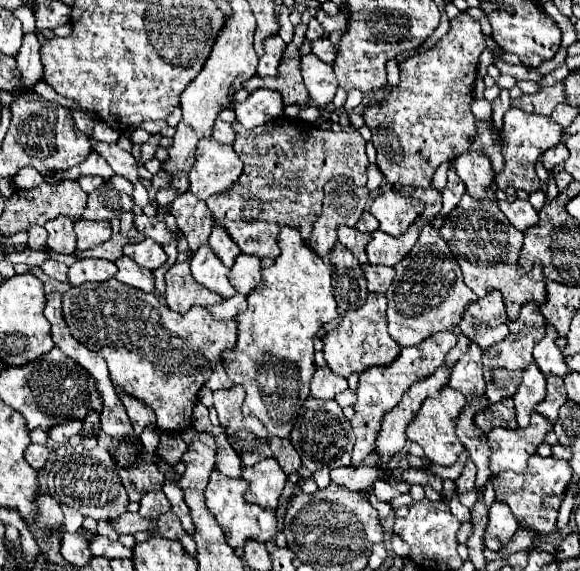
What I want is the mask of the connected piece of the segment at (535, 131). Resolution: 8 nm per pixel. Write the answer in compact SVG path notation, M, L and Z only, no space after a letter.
M511 107L505 113L505 147L503 147L503 157L505 157L505 169L497 175L495 183L499 185L499 189L523 189L527 193L533 193L541 187L539 177L535 175L535 163L537 159L549 149L555 147L559 143L561 131L563 127L557 125L551 117L545 115L533 115L533 113L525 113L519 111L517 107Z

